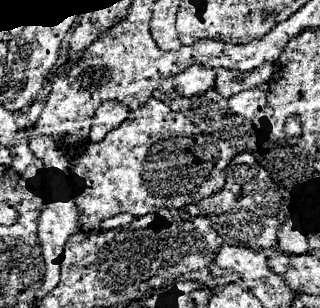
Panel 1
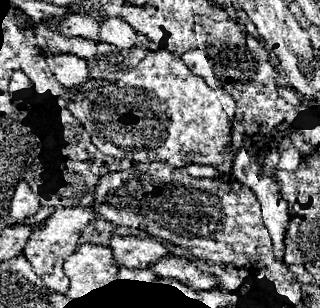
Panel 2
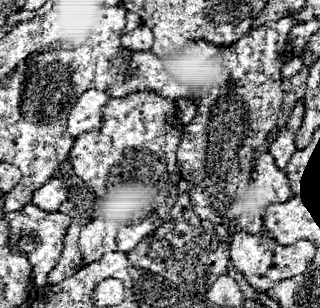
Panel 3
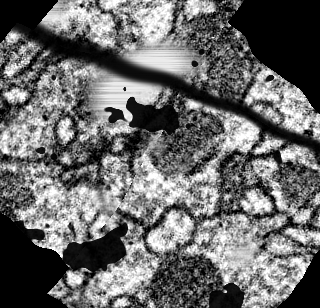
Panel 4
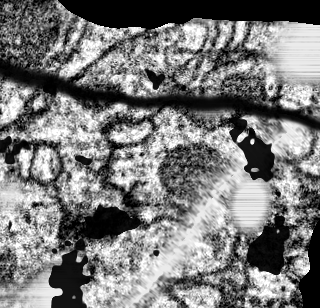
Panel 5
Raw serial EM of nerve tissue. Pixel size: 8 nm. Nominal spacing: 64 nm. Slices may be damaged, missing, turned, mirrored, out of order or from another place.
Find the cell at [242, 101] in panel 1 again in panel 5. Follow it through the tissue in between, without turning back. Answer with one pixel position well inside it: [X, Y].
[181, 161]

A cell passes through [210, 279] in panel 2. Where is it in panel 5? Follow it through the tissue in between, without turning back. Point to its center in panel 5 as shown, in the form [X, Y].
[165, 307]

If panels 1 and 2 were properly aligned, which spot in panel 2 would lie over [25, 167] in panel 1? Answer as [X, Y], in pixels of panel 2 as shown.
[299, 145]

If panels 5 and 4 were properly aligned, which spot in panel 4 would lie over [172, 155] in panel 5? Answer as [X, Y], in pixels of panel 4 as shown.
[181, 165]

